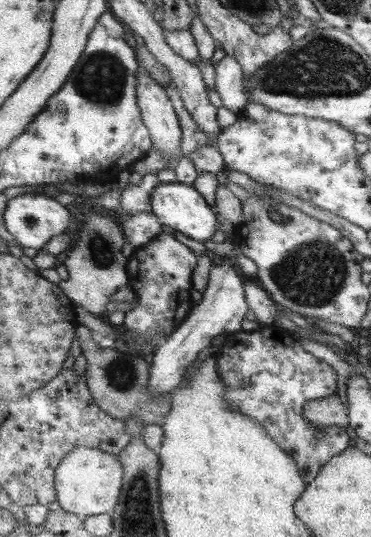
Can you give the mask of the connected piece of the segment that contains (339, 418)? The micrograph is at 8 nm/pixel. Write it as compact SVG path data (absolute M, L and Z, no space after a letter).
M337 393L304 405L304 419L319 426L338 425L344 428L351 423L349 407L340 401Z

